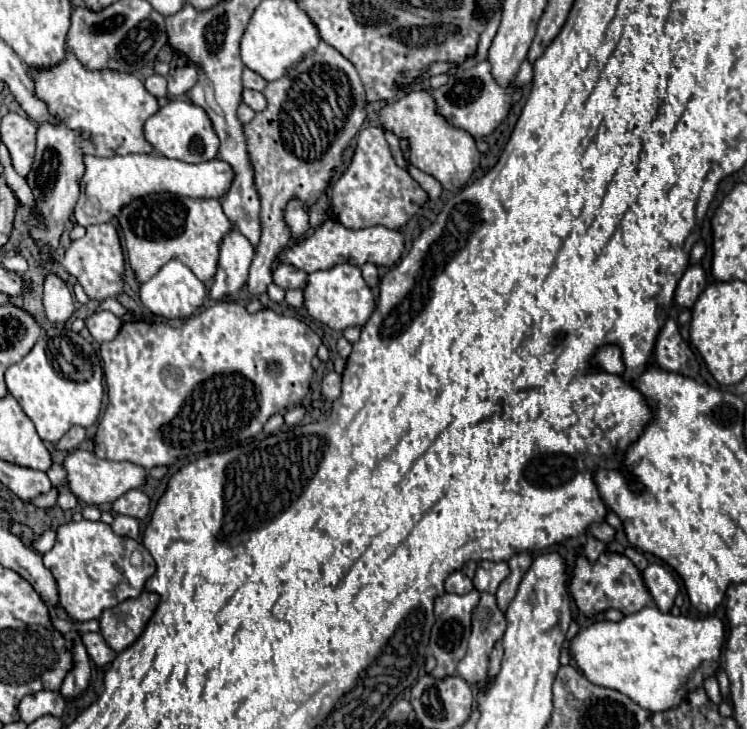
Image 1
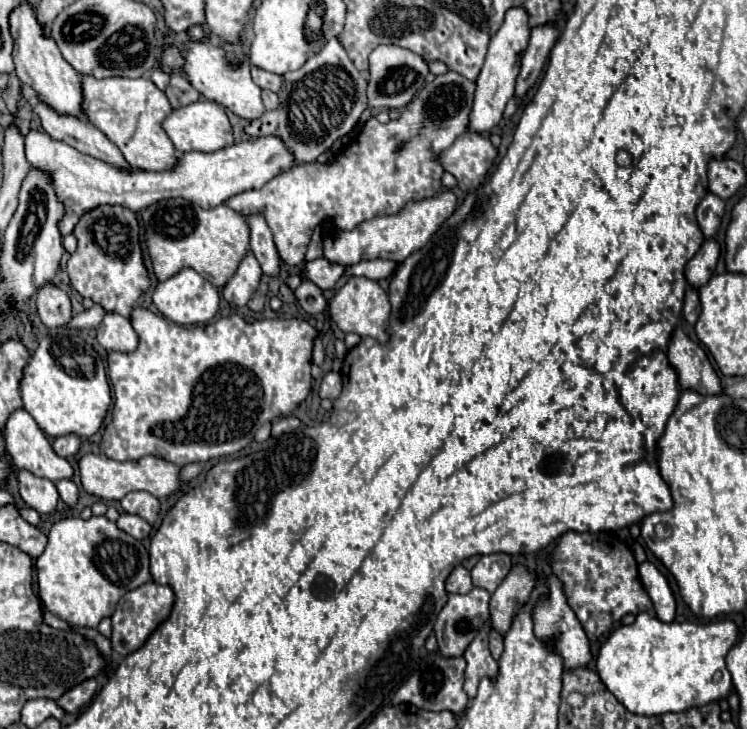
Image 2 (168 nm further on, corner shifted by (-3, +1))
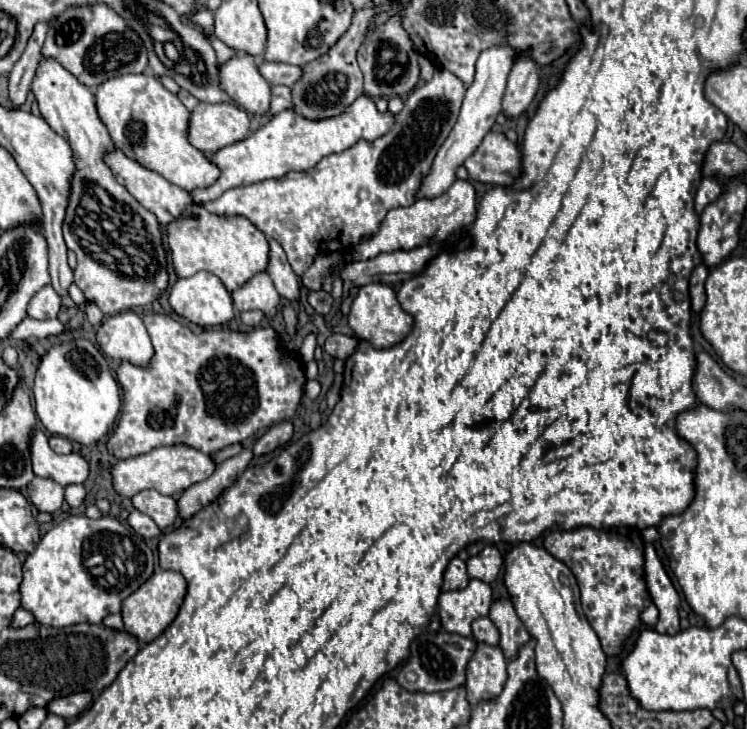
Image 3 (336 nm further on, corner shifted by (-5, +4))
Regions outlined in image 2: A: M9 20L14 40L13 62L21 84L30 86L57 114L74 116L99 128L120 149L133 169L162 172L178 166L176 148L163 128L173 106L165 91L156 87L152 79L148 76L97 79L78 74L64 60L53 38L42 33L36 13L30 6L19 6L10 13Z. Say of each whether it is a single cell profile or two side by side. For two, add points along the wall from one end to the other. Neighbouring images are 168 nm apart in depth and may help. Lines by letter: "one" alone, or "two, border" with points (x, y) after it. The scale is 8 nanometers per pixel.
A: two, border (82, 75), (81, 105), (89, 121)

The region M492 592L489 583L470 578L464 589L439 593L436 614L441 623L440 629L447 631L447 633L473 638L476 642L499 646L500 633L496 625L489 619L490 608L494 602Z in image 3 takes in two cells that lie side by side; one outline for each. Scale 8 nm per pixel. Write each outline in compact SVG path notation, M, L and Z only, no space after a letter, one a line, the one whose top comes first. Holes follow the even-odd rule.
M470 578L464 589L439 593L436 614L440 629L473 638L472 622L489 616L494 602L492 592L489 583Z
M489 616L480 617L472 622L473 639L476 642L486 643L488 645L499 646L500 633L496 625L489 619Z

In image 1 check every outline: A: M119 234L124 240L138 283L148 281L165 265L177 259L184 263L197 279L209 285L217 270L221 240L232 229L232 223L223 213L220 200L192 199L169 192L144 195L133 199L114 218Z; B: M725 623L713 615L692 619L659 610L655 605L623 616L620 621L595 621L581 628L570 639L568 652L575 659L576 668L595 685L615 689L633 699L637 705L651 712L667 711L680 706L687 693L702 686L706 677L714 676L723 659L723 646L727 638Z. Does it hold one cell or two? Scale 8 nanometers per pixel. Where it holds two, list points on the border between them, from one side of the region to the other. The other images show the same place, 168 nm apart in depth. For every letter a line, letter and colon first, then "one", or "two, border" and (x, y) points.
A: one
B: one

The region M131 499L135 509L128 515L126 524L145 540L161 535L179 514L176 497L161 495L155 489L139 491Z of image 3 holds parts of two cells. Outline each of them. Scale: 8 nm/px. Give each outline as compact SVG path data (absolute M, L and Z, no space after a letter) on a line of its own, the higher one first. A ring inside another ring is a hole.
M155 489L139 491L131 499L133 507L152 518L161 531L172 526L179 514L176 497L161 495Z
M134 509L127 518L127 526L130 526L135 533L141 535L145 540L151 540L152 538L161 535L162 531L158 528L156 522L148 517L148 515L145 515L145 513L141 513L141 511Z

